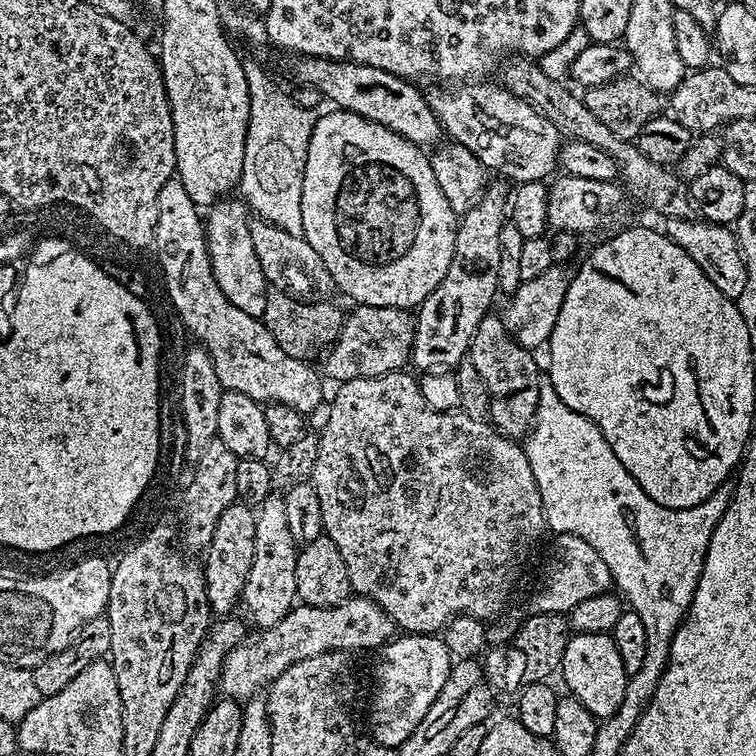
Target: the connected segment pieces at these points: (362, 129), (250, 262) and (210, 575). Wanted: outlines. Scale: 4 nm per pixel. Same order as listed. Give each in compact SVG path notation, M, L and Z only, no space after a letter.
M328 110L323 114L317 115L316 125L312 131L312 137L310 138L310 146L308 147L308 153L306 154L306 166L304 167L304 177L302 178L302 230L304 231L303 237L306 242L310 242L312 249L318 254L318 258L322 258L322 262L326 266L326 270L332 275L333 285L338 289L341 288L346 295L352 299L352 302L356 304L369 304L370 306L390 306L391 308L407 308L409 310L415 309L429 294L434 290L434 286L438 286L438 282L442 282L442 278L446 274L446 270L450 266L452 256L456 253L456 230L458 227L458 214L450 206L450 202L446 202L446 194L442 194L442 190L438 190L438 182L434 178L434 170L432 169L432 161L426 155L425 149L419 144L410 142L406 138L402 138L398 134L394 134L394 130L390 130L386 126L382 126L378 122L373 120L367 120L362 118L358 114L353 112L346 112L343 110Z
M221 198L207 209L206 235L208 238L208 257L212 259L212 273L226 298L238 310L260 318L266 310L266 298L270 291L268 279L262 274L258 263L258 253L250 238L250 209L243 199Z
M239 502L226 506L226 511L214 526L214 538L210 538L203 553L202 567L206 582L206 598L217 617L224 618L238 608L240 596L244 593L250 566L254 563L254 526L256 513L248 504Z

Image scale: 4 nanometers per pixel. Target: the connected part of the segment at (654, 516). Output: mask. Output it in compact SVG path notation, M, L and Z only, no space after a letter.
M547 378L541 379L540 389L540 405L536 411L536 418L532 421L532 427L523 441L522 447L526 458L530 462L530 470L534 470L534 482L538 482L538 494L542 494L545 525L551 531L553 528L553 533L556 534L562 532L574 534L578 538L582 538L582 542L590 542L590 546L594 546L594 550L598 550L602 562L606 562L606 566L610 570L613 585L622 593L627 607L631 611L638 613L639 616L642 616L642 627L644 629L670 628L670 630L675 630L676 632L680 629L680 624L683 622L685 614L688 613L688 607L692 601L692 589L696 579L700 577L700 562L706 558L706 550L710 546L710 538L714 534L714 530L718 526L726 506L732 500L733 485L728 482L721 484L718 490L714 490L714 494L710 494L710 498L698 502L698 506L693 508L667 508L662 506L658 502L654 502L654 498L650 498L650 494L646 494L646 490L642 490L642 486L638 486L638 482L630 474L630 470L626 470L626 466L622 466L622 462L618 462L618 454L614 454L614 450L610 450L610 442L606 442L606 438L599 426L594 422L590 422L588 416L583 416L574 410L570 410L570 406L566 406L566 402L562 402L562 398L558 398L558 394L551 391L551 380Z

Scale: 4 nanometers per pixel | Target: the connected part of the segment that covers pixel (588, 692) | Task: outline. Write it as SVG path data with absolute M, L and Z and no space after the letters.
M581 632L569 635L558 672L564 675L564 684L568 687L565 689L578 698L578 702L582 702L582 706L586 706L597 721L606 719L618 710L618 706L622 706L629 675L622 666L622 658L618 654L618 646L614 646L612 635Z

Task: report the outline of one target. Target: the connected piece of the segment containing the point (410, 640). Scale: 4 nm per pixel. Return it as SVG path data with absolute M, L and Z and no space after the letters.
M400 634L379 649L380 665L376 668L376 693L372 696L372 736L371 739L382 746L399 749L400 745L418 730L418 722L426 718L430 706L442 694L446 678L452 672L452 655L446 650L443 639L436 634Z

